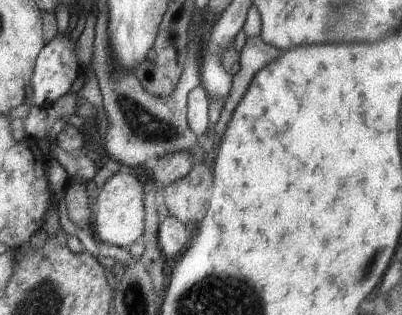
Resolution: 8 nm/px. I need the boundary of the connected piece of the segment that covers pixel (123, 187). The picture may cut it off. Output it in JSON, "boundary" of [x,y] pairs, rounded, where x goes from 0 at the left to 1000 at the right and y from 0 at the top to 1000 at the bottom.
{"boundary":[[[286,549],[264,581],[239,632],[239,743],[254,768],[321,790],[348,765],[361,737],[361,651],[356,584],[336,552]]]}

